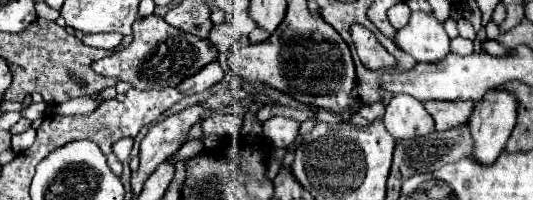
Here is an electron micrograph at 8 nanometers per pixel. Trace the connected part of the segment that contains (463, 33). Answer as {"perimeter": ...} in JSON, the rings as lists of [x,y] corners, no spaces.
{"perimeter":[[[462,17],[462,19],[458,19],[456,23],[458,23],[458,35],[460,35],[460,37],[466,37],[466,39],[470,39],[470,41],[476,39],[476,31],[474,31],[474,27],[470,25],[468,19]]]}

